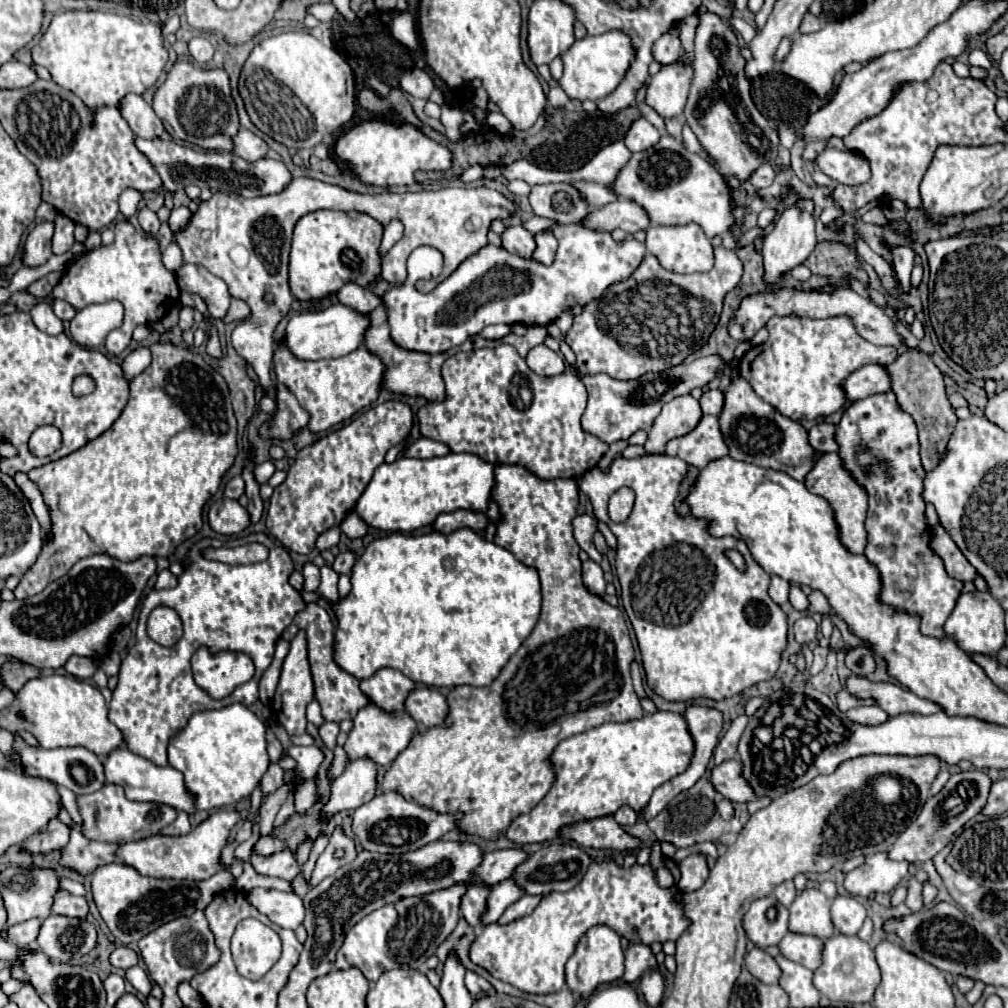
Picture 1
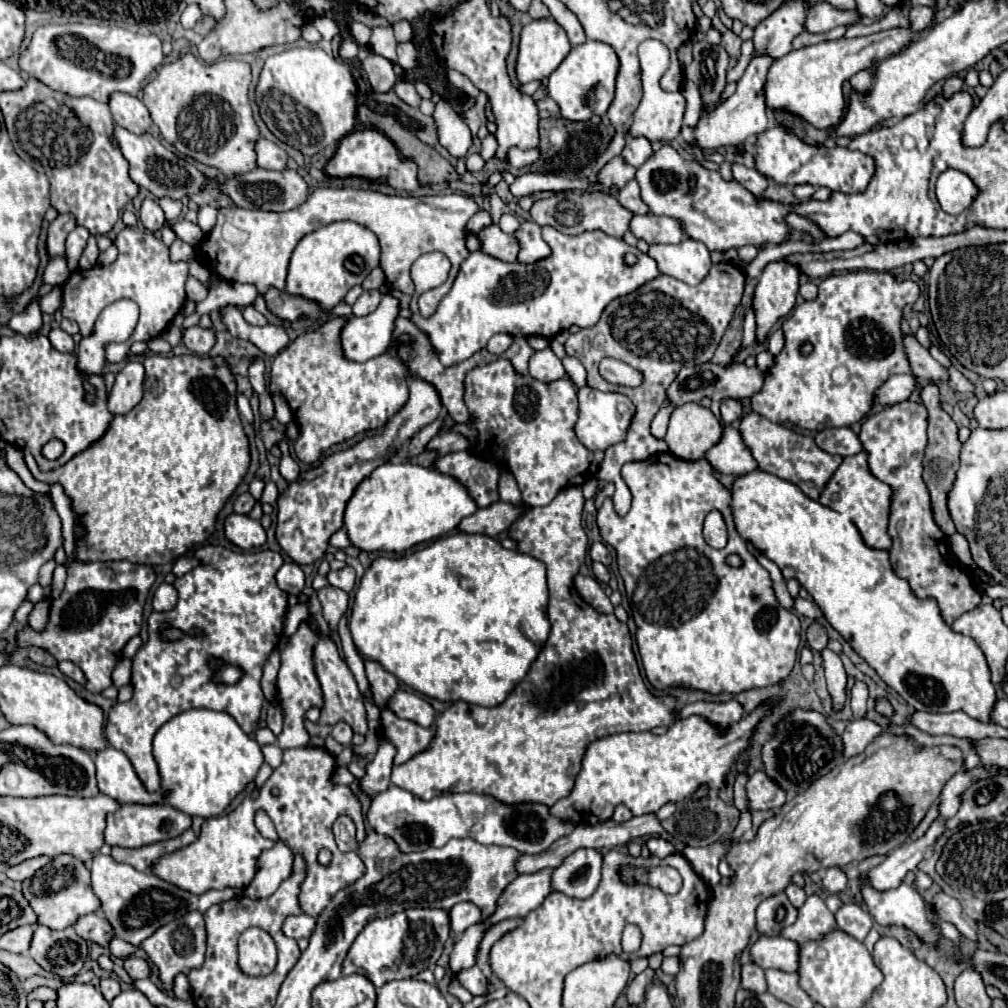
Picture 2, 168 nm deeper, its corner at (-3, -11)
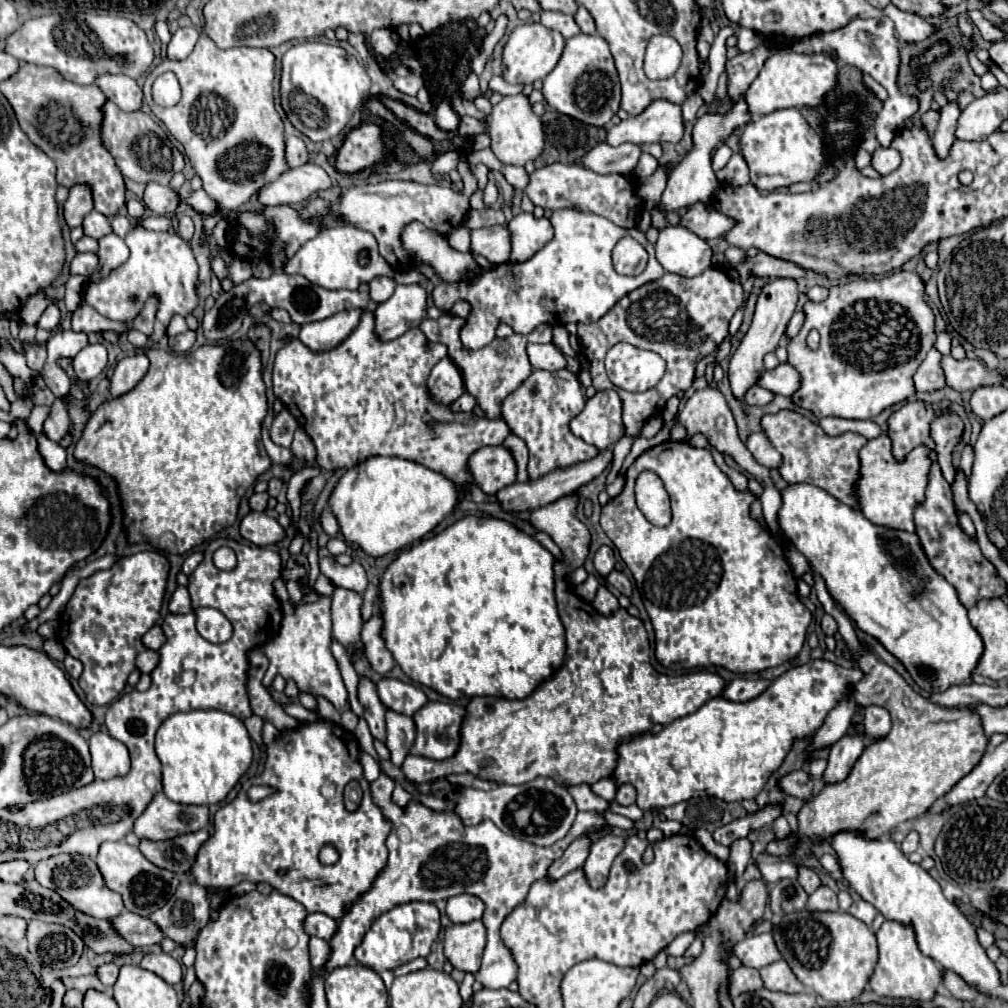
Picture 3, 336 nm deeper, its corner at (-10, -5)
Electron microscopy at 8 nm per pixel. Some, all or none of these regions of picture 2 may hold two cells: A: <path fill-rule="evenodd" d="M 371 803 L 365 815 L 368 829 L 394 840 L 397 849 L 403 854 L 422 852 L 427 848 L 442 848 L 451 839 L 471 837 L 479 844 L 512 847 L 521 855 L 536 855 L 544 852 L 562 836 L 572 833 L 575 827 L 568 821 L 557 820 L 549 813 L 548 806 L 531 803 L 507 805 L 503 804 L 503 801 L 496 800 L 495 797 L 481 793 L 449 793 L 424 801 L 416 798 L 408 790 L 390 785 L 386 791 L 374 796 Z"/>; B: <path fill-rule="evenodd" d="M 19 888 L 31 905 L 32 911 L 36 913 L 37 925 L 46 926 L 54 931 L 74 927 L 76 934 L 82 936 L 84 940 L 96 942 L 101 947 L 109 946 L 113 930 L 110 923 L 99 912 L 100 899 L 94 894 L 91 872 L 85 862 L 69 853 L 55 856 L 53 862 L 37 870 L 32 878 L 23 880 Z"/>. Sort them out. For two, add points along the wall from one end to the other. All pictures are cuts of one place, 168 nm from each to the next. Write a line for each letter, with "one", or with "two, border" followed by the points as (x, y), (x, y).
A: one
B: two, border (98, 912), (82, 914), (72, 924), (73, 926)

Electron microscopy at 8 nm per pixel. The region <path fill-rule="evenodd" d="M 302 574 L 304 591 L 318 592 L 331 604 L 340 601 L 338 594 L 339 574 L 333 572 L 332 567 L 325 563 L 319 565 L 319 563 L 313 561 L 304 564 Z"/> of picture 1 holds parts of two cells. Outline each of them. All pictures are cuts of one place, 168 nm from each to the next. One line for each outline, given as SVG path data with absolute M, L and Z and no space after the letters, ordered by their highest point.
M313 561L305 563L302 568L304 577L303 590L309 592L316 592L318 585L320 585L320 565Z
M323 563L320 565L320 585L316 592L329 603L336 604L340 601L338 594L339 574L333 572L332 567Z

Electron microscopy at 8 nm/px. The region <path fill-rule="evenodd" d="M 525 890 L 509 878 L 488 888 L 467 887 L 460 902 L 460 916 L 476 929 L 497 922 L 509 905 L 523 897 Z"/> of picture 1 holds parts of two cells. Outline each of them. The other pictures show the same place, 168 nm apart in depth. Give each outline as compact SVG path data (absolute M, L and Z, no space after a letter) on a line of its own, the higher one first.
M509 878L489 886L489 895L486 897L486 909L481 915L479 929L497 922L509 905L523 897L525 890L517 885L514 879Z
M467 887L462 894L460 902L460 916L479 929L481 925L481 915L486 909L486 897L490 888Z

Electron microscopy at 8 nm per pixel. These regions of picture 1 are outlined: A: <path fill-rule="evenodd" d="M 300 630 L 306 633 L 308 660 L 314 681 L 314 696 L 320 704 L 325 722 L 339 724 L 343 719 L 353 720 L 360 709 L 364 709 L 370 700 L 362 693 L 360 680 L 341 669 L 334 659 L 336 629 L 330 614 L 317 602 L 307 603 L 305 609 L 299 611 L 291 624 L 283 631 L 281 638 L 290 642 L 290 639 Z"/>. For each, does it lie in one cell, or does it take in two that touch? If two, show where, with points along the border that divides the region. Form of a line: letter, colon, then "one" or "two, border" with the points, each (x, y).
A: one

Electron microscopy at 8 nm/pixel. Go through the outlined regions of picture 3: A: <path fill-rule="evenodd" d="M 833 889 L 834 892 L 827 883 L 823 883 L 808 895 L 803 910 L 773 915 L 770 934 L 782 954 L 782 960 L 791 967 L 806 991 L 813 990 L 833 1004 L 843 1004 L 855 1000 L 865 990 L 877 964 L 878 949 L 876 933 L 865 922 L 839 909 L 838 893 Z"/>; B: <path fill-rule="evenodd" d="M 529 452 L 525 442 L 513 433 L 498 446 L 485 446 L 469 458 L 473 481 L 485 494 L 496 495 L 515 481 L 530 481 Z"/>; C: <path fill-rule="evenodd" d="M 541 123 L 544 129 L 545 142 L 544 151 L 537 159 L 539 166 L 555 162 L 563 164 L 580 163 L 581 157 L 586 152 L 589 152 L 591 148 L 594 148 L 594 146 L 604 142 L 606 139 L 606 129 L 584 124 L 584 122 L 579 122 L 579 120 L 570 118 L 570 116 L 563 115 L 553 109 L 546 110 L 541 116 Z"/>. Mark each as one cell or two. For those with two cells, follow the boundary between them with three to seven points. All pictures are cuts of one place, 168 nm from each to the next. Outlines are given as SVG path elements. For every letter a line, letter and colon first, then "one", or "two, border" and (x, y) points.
A: two, border (806, 908), (812, 910), (839, 910)
B: two, border (502, 444), (512, 453), (514, 458), (517, 470), (516, 480)
C: one

